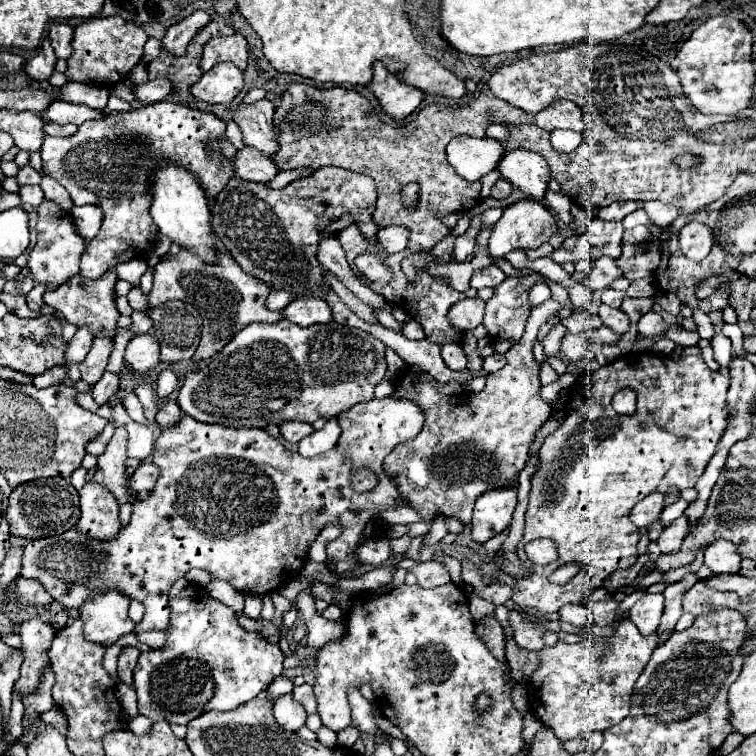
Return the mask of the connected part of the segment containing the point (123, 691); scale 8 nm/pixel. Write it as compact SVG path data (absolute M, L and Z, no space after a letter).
M118 684L116 686L116 692L118 692L118 702L122 704L122 708L126 708L126 714L128 714L128 720L136 718L138 716L138 702L136 702L136 692L132 686L128 684Z

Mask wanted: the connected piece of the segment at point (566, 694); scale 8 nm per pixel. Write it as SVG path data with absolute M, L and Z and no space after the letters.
M626 618L610 638L582 640L578 644L558 640L554 646L544 646L538 650L540 664L530 676L534 714L542 724L550 726L560 740L572 740L594 730L604 732L622 722L630 712L628 702L634 682L648 664L656 644L656 636L642 636Z

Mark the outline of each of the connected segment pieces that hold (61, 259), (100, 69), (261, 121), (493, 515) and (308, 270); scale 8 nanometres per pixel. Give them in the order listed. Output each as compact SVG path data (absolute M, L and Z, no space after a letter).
M44 200L38 208L38 224L36 224L36 232L38 232L38 242L30 252L30 260L28 260L28 268L32 272L32 278L40 284L46 286L46 290L56 288L60 284L64 284L66 280L70 280L72 276L78 274L78 264L86 246L86 240L82 236L76 234L76 228L72 224L72 218L66 212L54 204Z
M120 16L92 18L82 22L74 30L74 54L68 60L68 80L84 84L114 86L128 76L128 72L142 60L142 48L148 42L148 34L134 22L122 20Z
M260 100L250 106L240 104L234 116L234 122L240 126L244 134L244 144L252 146L266 156L274 156L278 152L278 128L274 126L274 104L270 100Z
M516 488L484 492L474 504L470 522L472 540L484 544L492 536L506 530L512 522L514 506L516 506Z
M332 166L316 170L310 178L292 182L284 190L232 178L214 202L212 228L214 234L218 230L220 242L238 260L240 268L268 284L270 290L286 290L292 298L324 300L324 288L328 286L326 270L318 262L322 230L342 214L352 214L362 236L376 242L378 226L372 220L376 198L376 186L370 176Z

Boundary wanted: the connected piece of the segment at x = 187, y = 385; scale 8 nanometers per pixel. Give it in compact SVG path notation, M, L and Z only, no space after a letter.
M280 320L276 324L250 324L240 330L208 364L186 374L184 386L178 394L178 404L198 422L222 424L228 428L264 428L284 420L313 424L318 418L336 418L354 404L370 402L374 398L374 388L382 382L388 370L384 350L386 346L370 336L370 332L362 332L360 328L342 328L334 320L308 328L288 320Z

